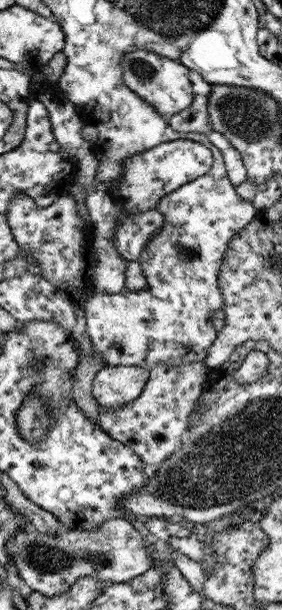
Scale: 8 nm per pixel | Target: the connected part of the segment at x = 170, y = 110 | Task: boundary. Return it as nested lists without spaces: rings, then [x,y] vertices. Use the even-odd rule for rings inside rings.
[[[136,50],[121,59],[121,69],[123,82],[165,118],[185,110],[194,99],[192,83],[188,78],[189,69],[180,62],[162,57],[153,51]]]

